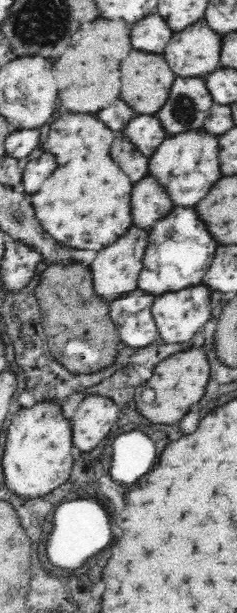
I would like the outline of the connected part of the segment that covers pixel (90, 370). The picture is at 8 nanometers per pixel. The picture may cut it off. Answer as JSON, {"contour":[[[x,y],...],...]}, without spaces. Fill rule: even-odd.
{"contour":[[[79,262],[71,266],[49,265],[36,288],[36,299],[41,305],[47,348],[65,370],[74,375],[93,374],[110,367],[116,361],[122,342],[115,323],[109,317],[109,305],[97,299],[93,290],[92,271],[84,266],[84,263]],[[69,340],[93,340],[99,362],[89,364],[87,368],[71,362],[73,354],[63,352],[63,346]]]}

